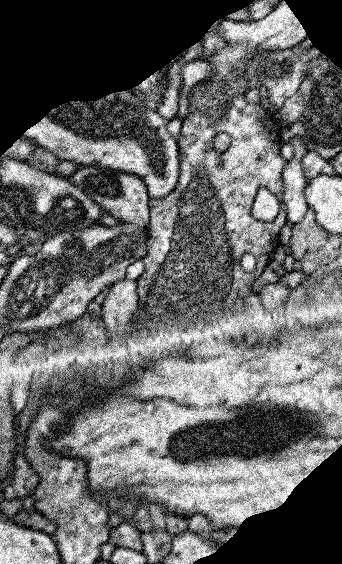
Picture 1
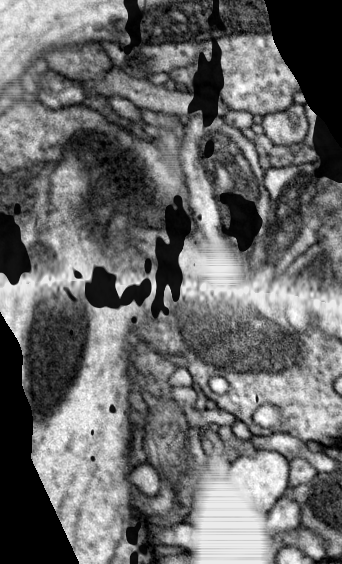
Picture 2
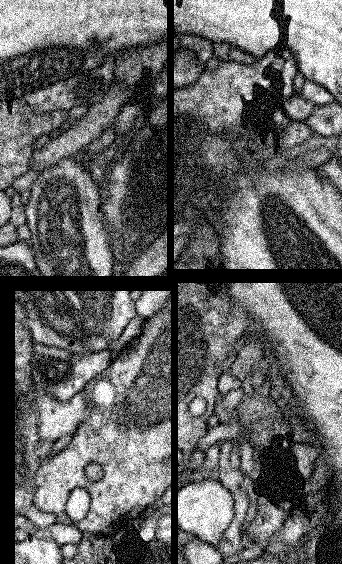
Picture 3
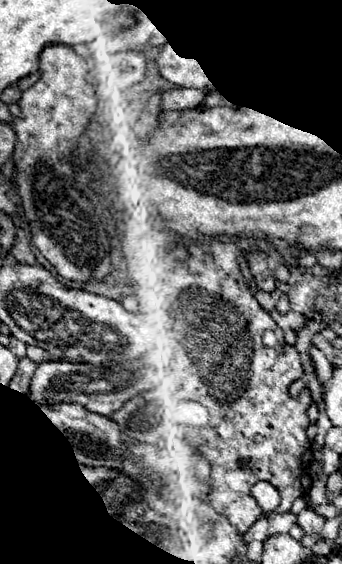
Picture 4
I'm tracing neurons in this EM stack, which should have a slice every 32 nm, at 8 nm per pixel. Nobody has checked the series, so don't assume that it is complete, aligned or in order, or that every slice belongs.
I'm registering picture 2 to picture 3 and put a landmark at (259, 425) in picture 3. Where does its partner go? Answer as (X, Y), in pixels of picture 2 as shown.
(170, 429)

